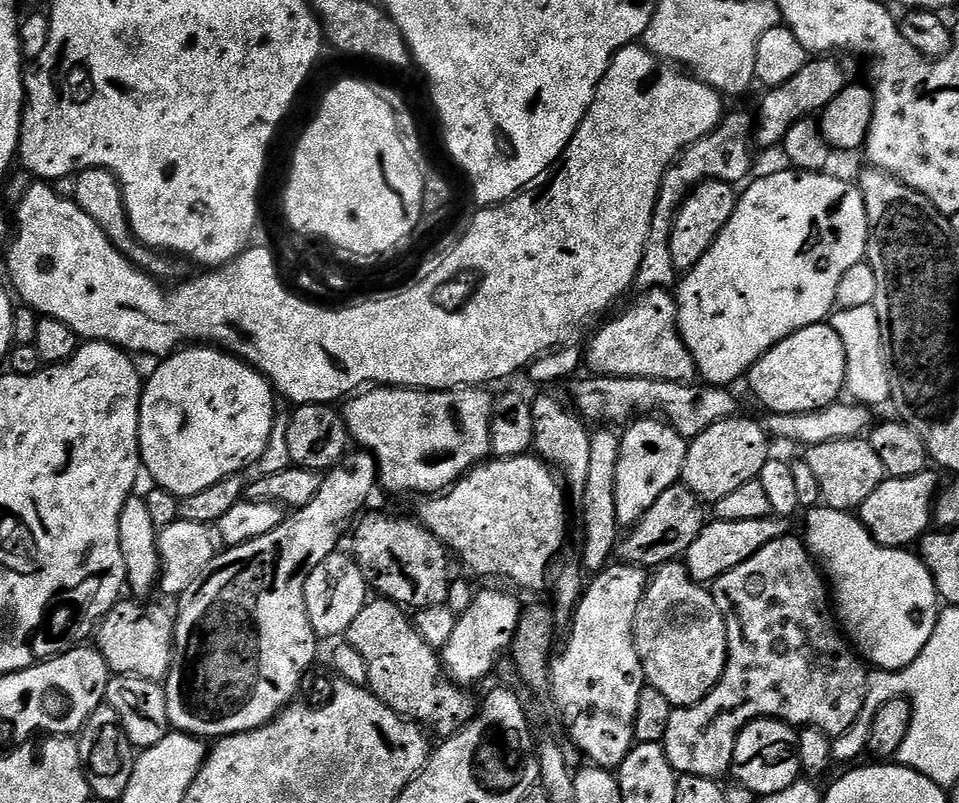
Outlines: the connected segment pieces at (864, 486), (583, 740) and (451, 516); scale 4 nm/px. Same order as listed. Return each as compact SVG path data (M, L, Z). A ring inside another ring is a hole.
M867 439L831 440L821 444L813 444L807 449L806 459L814 478L818 478L820 499L825 505L834 510L852 512L878 490L878 486L886 479L882 466L882 458L874 450L874 446Z
M612 562L601 572L595 573L591 579L587 581L584 593L576 603L576 611L572 613L571 621L567 625L568 641L565 642L564 649L561 652L559 649L552 657L550 700L556 703L560 720L564 723L569 738L576 743L577 750L585 752L595 767L616 770L637 743L634 718L638 714L638 698L646 687L646 681L642 662L638 658L636 636L632 631L640 605L636 598L644 595L650 576L639 566Z
M506 456L476 465L451 488L421 499L415 515L474 575L497 576L520 588L540 588L549 583L548 567L568 540L564 496L557 473L539 456Z

